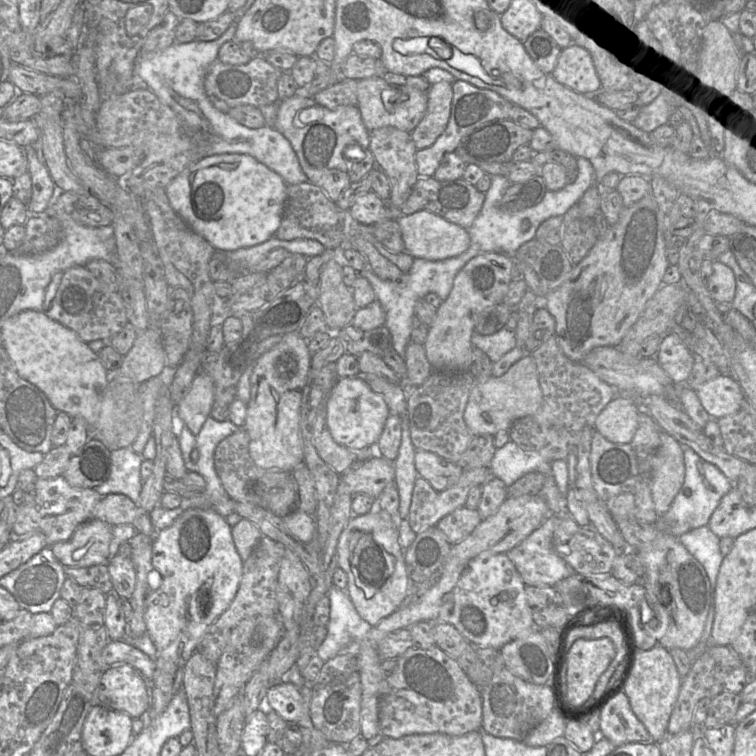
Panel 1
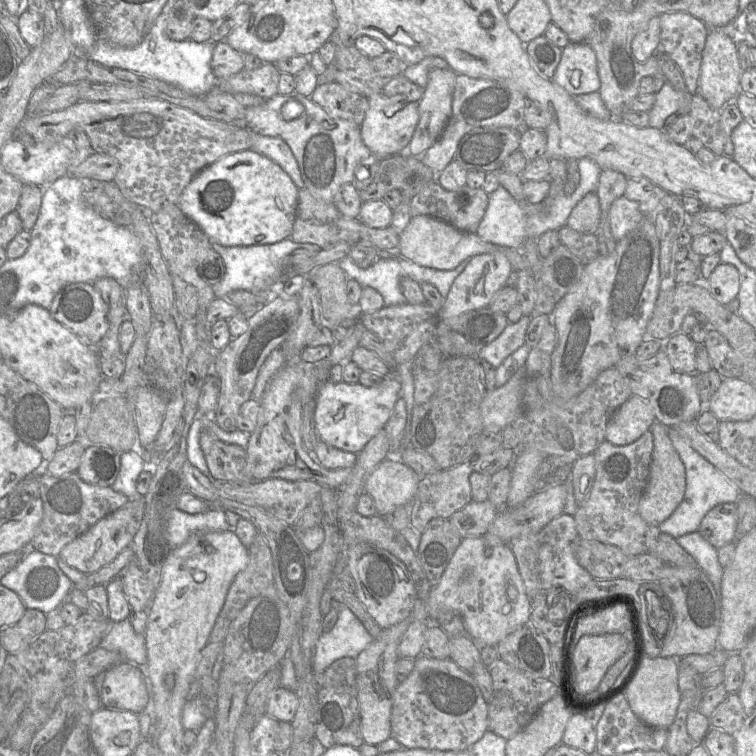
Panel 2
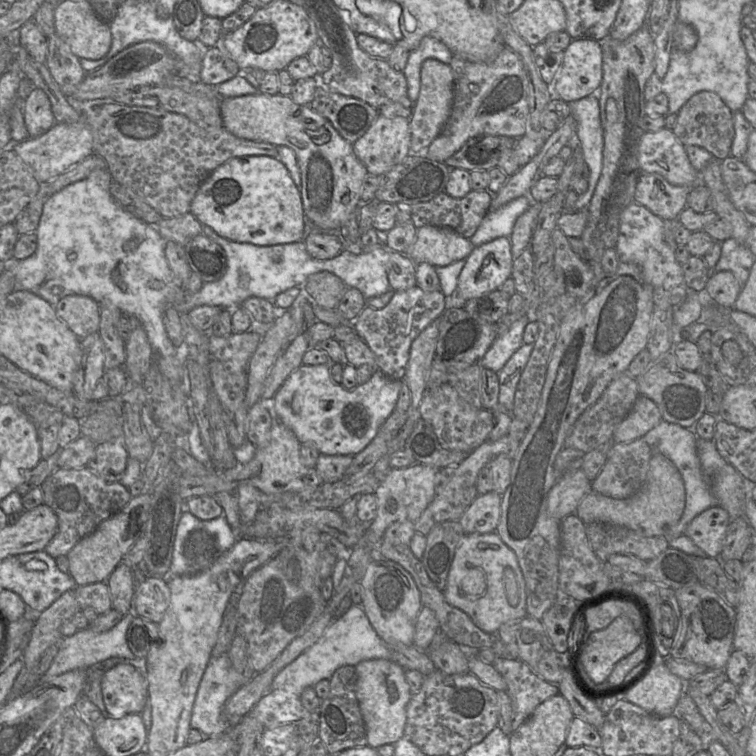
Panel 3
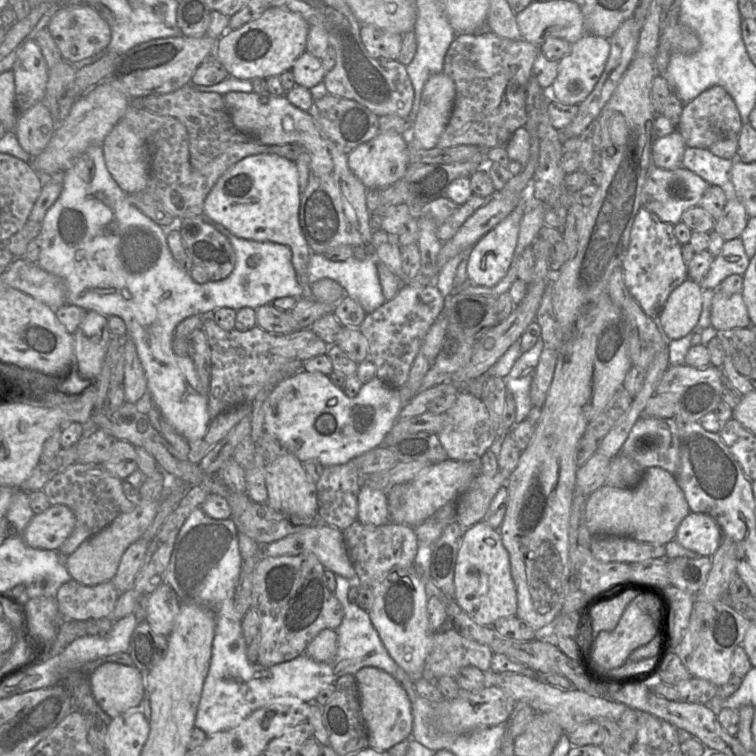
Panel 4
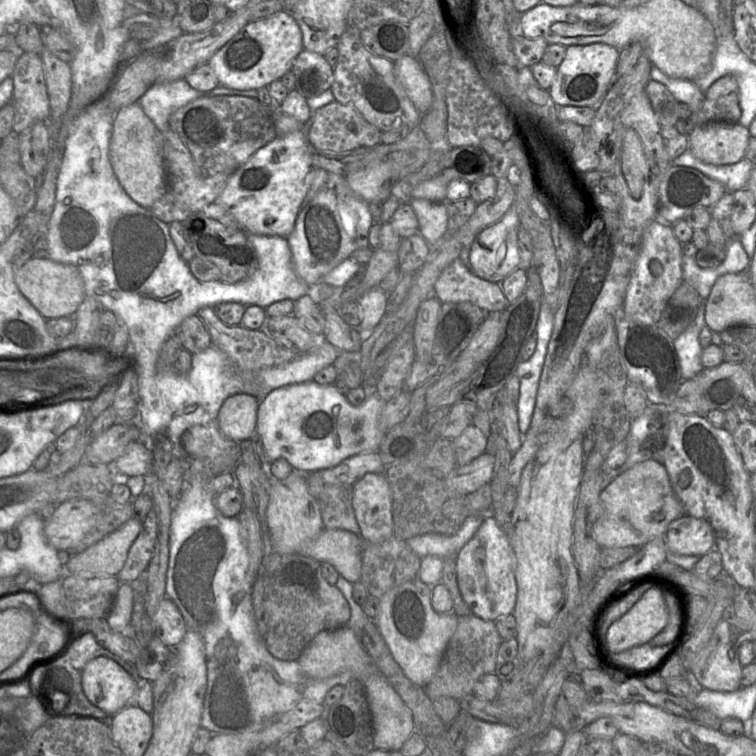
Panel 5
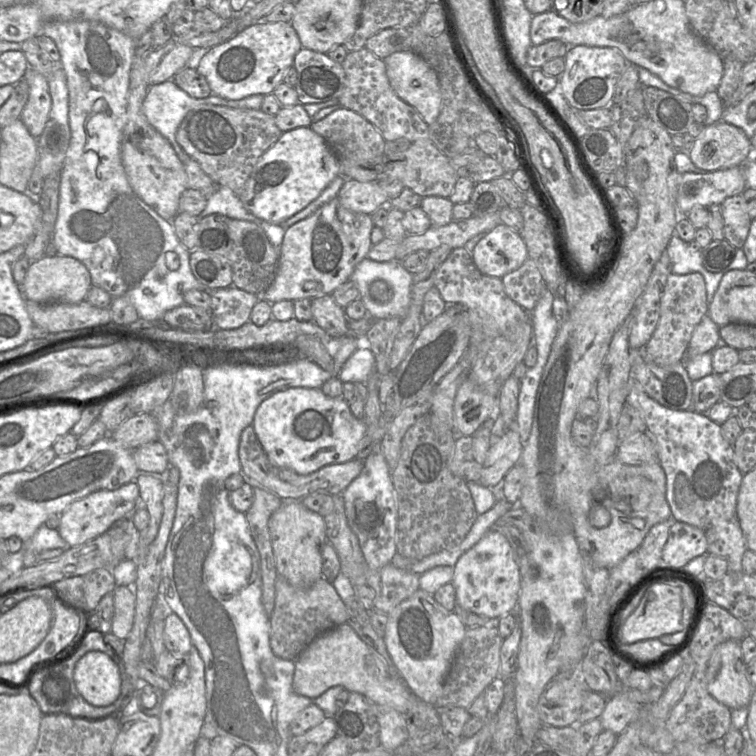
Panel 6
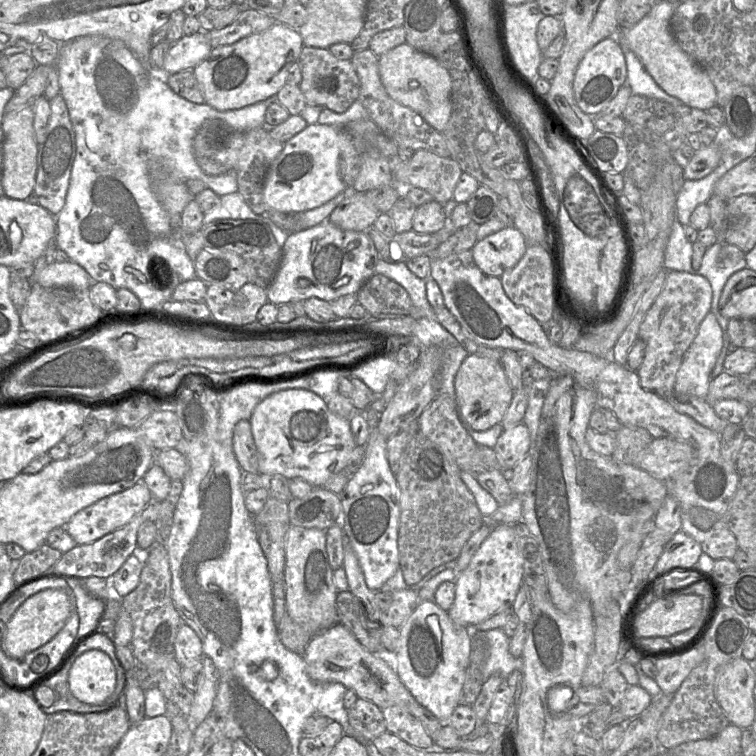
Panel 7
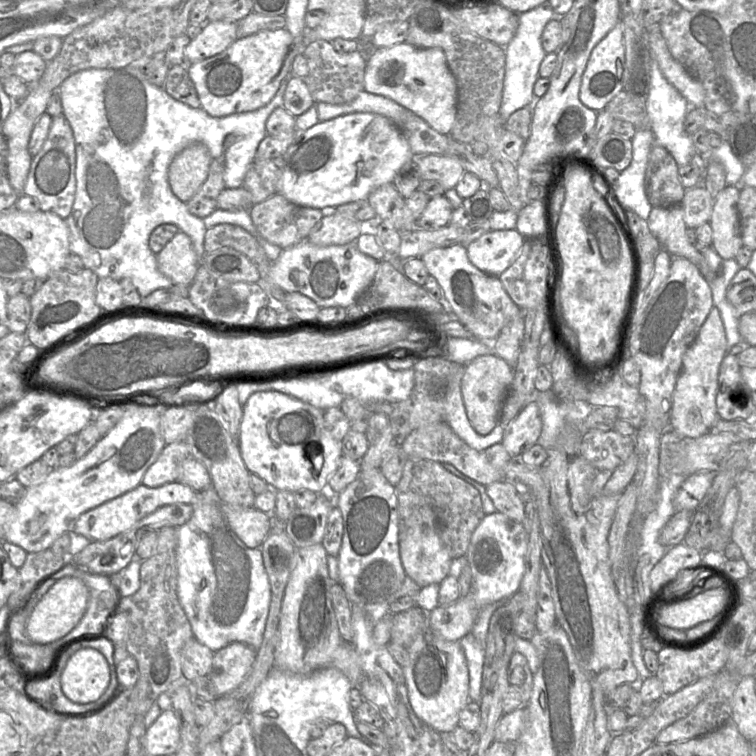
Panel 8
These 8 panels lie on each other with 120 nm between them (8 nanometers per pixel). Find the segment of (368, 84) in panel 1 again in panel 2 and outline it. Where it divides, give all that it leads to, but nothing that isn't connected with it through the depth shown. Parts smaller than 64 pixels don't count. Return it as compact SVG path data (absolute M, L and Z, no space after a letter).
M377 93L368 98L369 108L360 126L360 134L364 144L378 159L407 151L419 121L418 102L411 102L407 97L386 97Z

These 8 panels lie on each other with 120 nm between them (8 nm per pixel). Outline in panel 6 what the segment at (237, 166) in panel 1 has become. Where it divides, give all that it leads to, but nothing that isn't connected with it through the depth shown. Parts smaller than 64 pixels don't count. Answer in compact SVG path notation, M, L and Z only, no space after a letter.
M309 127L282 132L278 141L259 159L239 199L256 217L281 224L316 199L341 174L341 165L323 137Z

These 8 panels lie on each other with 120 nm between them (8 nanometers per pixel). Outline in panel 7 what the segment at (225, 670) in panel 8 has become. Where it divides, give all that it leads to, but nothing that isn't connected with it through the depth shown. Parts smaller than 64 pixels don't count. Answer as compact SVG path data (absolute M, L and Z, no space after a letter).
M203 656L201 662L203 667L201 683L194 692L193 703L187 716L192 728L198 726L213 711L217 693L218 678L214 663L207 656Z

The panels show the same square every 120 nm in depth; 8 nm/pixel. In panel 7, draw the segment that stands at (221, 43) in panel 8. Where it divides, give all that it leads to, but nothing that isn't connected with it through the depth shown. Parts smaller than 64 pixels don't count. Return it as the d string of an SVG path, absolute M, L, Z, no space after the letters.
M206 31L184 35L171 45L164 59L163 73L170 75L184 70L193 70L208 57L212 49Z

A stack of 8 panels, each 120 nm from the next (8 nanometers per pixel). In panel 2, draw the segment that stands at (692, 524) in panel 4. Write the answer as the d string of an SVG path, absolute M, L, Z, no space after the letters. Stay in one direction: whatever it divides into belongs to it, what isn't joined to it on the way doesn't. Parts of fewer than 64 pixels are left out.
M726 502L710 509L703 517L697 531L718 550L728 543L735 543L736 526L736 503Z

